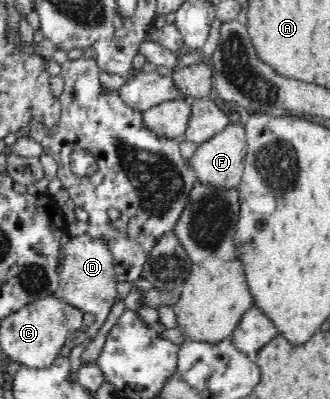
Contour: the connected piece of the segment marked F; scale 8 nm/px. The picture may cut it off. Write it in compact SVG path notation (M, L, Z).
M229 123L213 138L197 146L191 168L195 172L196 181L220 187L238 187L244 173L244 158L247 151L247 141L244 126Z

